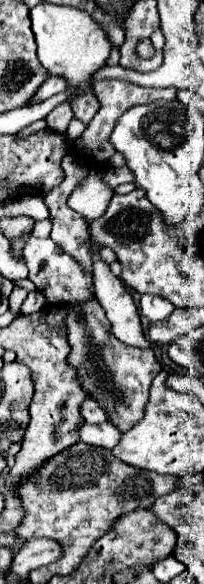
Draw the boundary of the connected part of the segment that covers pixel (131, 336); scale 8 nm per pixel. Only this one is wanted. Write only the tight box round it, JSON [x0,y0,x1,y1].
[92,240,150,348]

